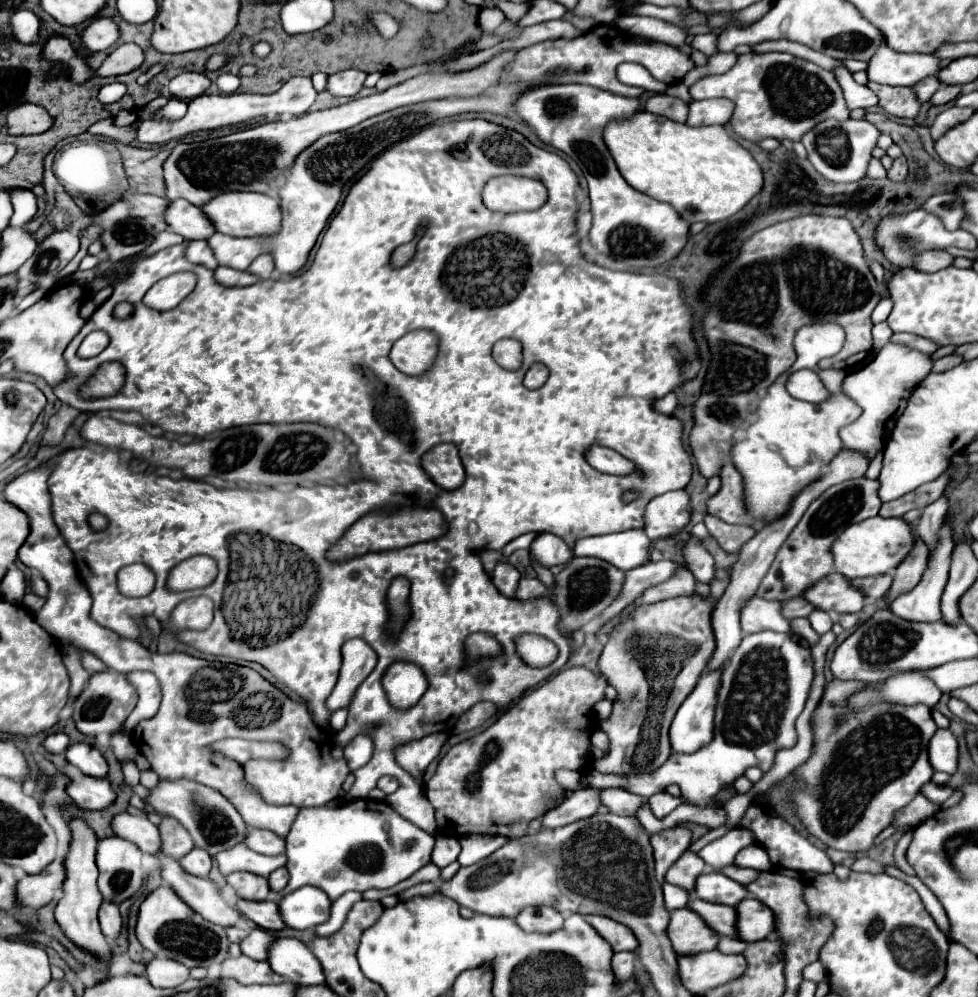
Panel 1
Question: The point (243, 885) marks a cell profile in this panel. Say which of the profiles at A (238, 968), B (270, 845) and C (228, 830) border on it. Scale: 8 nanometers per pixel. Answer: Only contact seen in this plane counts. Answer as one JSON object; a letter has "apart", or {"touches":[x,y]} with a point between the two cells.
{"A":"apart","B":"apart","C":"apart"}

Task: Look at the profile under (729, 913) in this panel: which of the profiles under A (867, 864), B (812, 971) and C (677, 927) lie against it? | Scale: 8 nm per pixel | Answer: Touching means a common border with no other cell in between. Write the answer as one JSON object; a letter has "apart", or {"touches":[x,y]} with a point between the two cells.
{"A":"apart","B":"apart","C":{"touches":[704,920]}}

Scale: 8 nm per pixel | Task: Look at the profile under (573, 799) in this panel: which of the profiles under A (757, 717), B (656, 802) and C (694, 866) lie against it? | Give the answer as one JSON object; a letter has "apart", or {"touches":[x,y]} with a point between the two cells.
{"A":{"touches":[593,787]},"B":"apart","C":"apart"}

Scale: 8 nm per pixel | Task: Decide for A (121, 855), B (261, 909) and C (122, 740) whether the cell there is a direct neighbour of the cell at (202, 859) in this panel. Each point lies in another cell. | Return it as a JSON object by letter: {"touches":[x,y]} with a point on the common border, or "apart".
{"A":"apart","B":"apart","C":"apart"}

